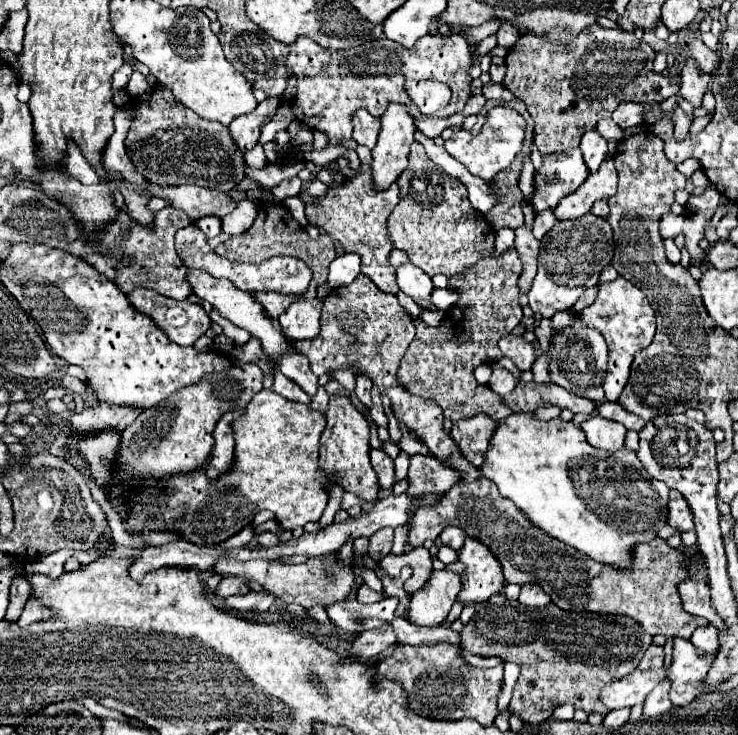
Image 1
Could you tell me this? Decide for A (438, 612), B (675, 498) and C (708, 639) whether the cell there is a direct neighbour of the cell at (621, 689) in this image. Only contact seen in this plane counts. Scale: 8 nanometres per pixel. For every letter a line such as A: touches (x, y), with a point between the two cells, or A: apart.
A: apart
B: apart
C: apart

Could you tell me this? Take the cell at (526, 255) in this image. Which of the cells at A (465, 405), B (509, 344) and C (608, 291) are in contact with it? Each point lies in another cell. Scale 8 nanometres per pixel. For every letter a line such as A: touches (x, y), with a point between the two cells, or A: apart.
A: touches (521, 270)
B: apart
C: apart

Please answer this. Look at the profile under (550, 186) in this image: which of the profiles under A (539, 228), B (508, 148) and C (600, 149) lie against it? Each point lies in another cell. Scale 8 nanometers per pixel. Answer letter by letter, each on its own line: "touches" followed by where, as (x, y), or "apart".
A: touches (544, 209)
B: apart
C: touches (584, 160)

